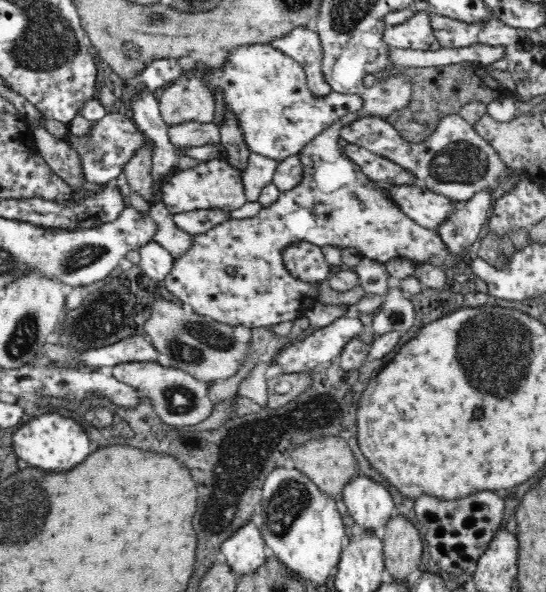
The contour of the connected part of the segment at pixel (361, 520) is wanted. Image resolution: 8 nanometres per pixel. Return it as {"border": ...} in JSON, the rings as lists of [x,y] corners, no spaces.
{"border":[[[354,476],[342,492],[349,517],[364,531],[382,534],[387,523],[397,515],[392,495],[372,478]]]}

